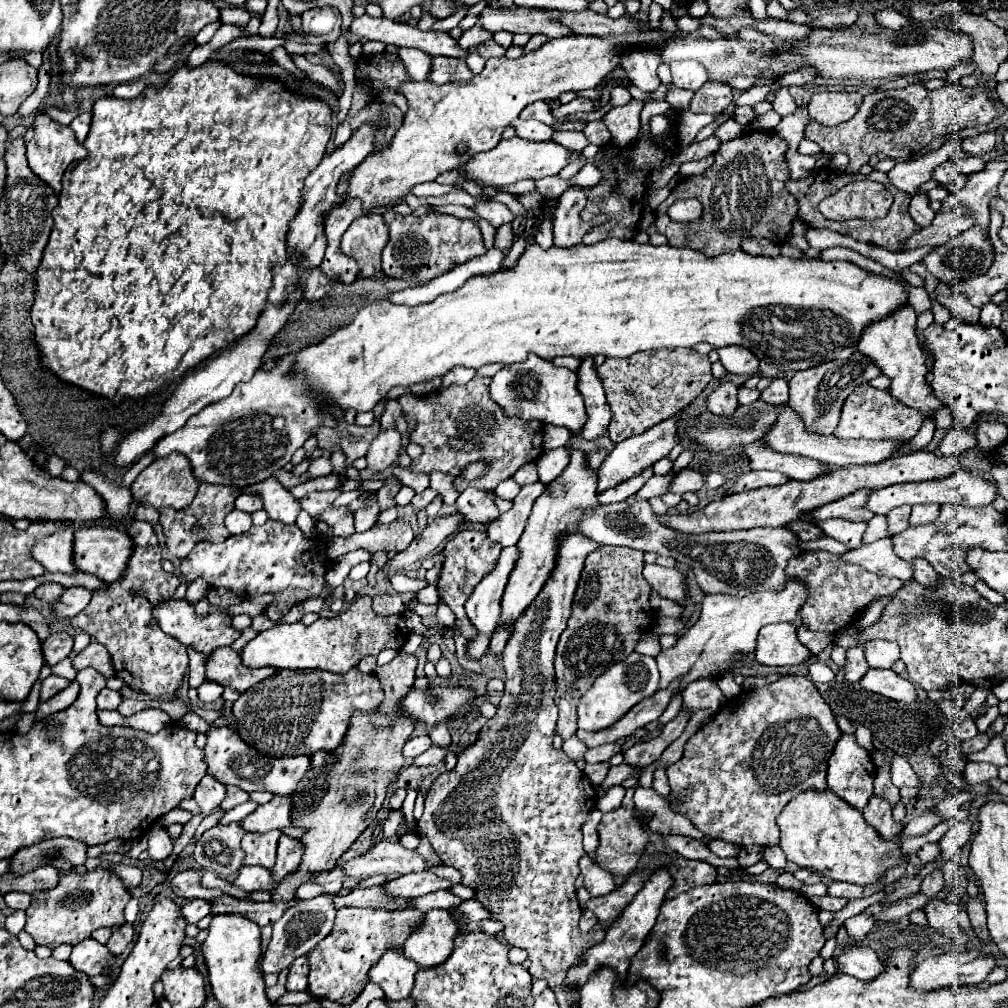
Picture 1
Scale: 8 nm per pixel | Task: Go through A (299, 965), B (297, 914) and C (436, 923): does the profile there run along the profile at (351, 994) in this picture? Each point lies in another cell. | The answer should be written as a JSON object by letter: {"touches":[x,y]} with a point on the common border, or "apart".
{"A":{"touches":[308,971]},"B":{"touches":[325,936]},"C":{"touches":[412,931]}}

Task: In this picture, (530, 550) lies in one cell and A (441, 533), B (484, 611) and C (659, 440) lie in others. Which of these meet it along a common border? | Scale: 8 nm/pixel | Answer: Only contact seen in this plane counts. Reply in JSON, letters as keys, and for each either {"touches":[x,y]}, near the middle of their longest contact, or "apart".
{"A":"apart","B":{"touches":[501,596]},"C":{"touches":[597,483]}}

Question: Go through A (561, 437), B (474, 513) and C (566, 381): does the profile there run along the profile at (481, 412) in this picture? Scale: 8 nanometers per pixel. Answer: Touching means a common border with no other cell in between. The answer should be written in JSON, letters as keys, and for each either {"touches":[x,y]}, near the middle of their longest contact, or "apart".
{"A":{"touches":[542,438]},"B":{"touches":[479,489]},"C":{"touches":[504,411]}}

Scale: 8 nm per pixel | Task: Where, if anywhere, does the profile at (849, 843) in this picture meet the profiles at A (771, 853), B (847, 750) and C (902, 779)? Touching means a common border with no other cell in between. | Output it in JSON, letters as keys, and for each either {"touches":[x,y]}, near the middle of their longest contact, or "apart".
{"A":{"touches":[783,852]},"B":{"touches":[843,800]},"C":"apart"}

